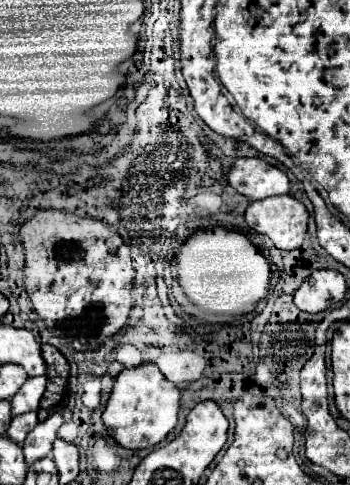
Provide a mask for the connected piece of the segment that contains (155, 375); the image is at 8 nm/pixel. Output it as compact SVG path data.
M139 365L123 369L113 385L109 401L103 411L103 423L109 435L125 449L147 449L163 441L169 431L177 425L179 411L179 389L163 377L157 365Z

